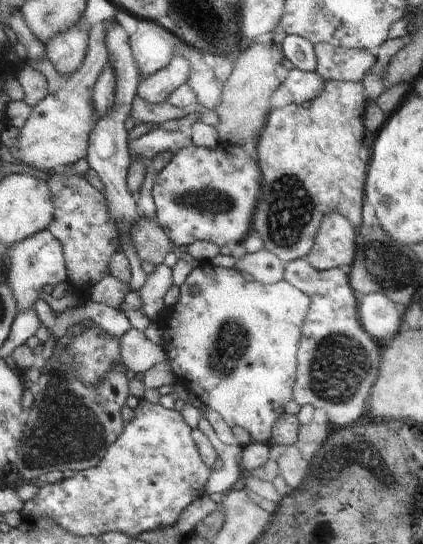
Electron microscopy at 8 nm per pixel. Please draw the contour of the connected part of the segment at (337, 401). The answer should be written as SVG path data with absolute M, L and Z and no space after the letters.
M306 258L285 263L285 280L312 298L298 352L298 382L294 386L294 399L300 406L310 405L325 410L333 426L344 428L356 424L362 418L362 412L366 410L366 400L372 394L372 388L380 376L382 354L381 343L368 336L360 322L357 293L342 269L343 267L334 267L320 271Z

